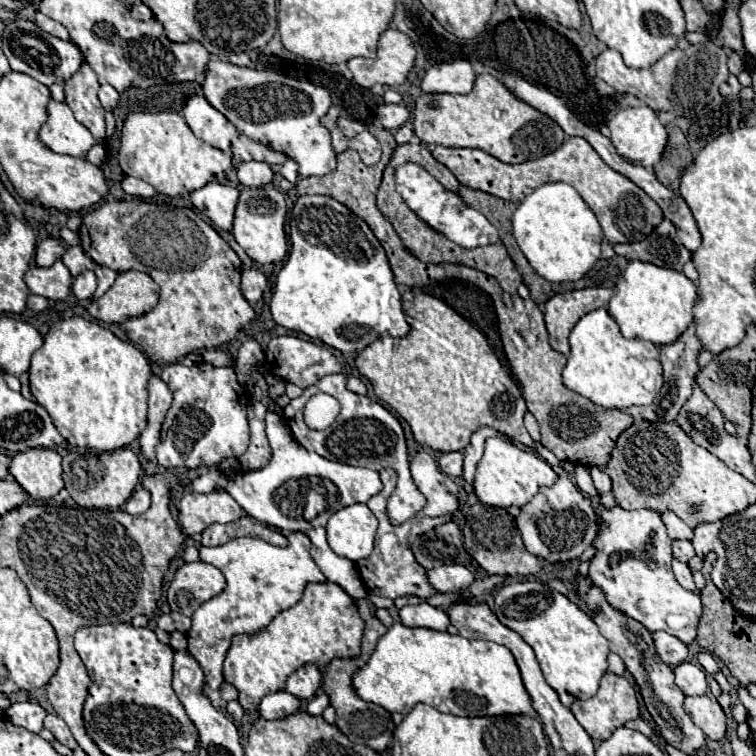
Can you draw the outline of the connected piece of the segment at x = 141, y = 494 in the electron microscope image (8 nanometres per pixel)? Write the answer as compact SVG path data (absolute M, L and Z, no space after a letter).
M141 485L135 489L135 493L131 495L131 499L127 501L125 505L125 511L129 515L137 515L137 513L143 513L149 505L149 491L145 491Z

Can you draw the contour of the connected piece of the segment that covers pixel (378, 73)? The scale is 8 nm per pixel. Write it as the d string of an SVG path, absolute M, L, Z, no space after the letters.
M387 29L377 47L377 59L351 59L347 67L353 73L353 79L357 85L371 89L375 83L381 85L403 85L409 71L415 65L415 45L413 41L397 31L397 29Z

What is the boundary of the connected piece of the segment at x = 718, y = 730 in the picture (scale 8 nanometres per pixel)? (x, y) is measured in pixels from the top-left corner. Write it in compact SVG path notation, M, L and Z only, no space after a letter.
M701 695L701 697L687 697L685 699L685 711L693 719L693 723L715 741L725 739L727 731L727 717L717 703L713 695Z

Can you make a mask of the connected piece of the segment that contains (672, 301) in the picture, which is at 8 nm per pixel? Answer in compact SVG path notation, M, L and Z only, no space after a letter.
M637 259L629 263L613 291L615 293L607 309L619 323L621 333L627 339L647 339L655 345L673 343L681 333L685 333L685 329L693 321L691 311L699 301L697 283L691 281L685 273Z

